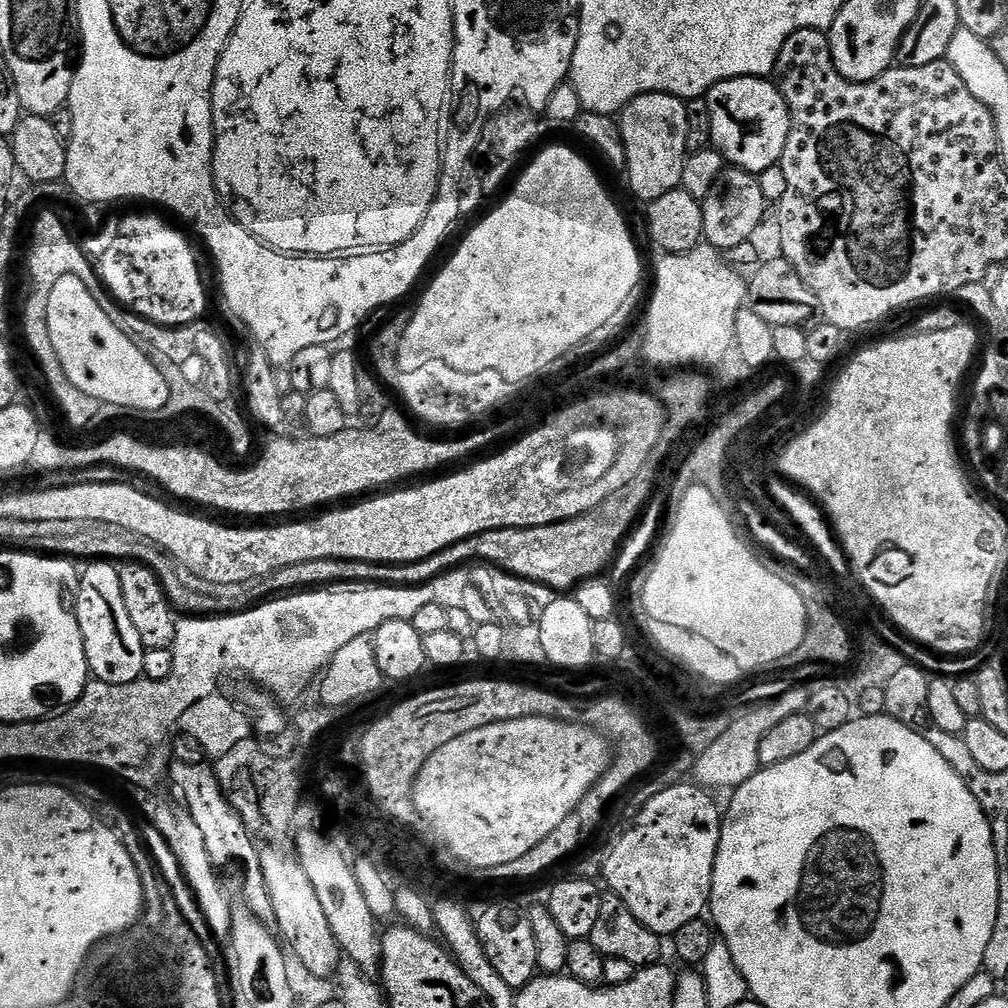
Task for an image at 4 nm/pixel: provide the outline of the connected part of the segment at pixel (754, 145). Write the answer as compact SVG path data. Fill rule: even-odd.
M735 76L732 80L723 80L708 91L708 113L712 127L711 143L719 148L729 165L744 169L745 172L759 174L767 168L779 165L786 150L786 138L792 129L792 119L788 113L788 104L771 79L758 76Z

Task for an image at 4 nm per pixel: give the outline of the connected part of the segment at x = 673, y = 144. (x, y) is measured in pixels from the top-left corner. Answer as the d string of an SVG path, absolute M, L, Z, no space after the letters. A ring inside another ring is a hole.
M643 92L635 96L618 114L624 143L624 163L628 184L643 202L674 192L682 182L682 166L690 151L688 146L688 105L665 92Z

